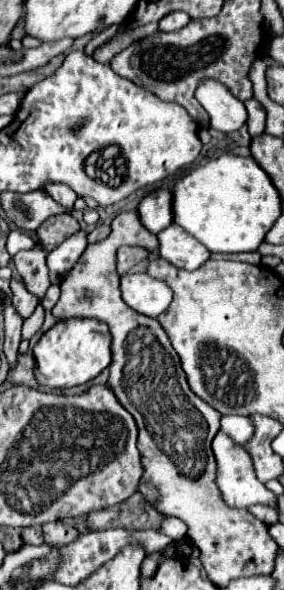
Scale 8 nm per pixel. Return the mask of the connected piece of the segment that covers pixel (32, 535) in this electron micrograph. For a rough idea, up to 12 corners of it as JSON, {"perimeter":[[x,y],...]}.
{"perimeter":[[23,528],[25,544],[43,544],[41,528]]}

